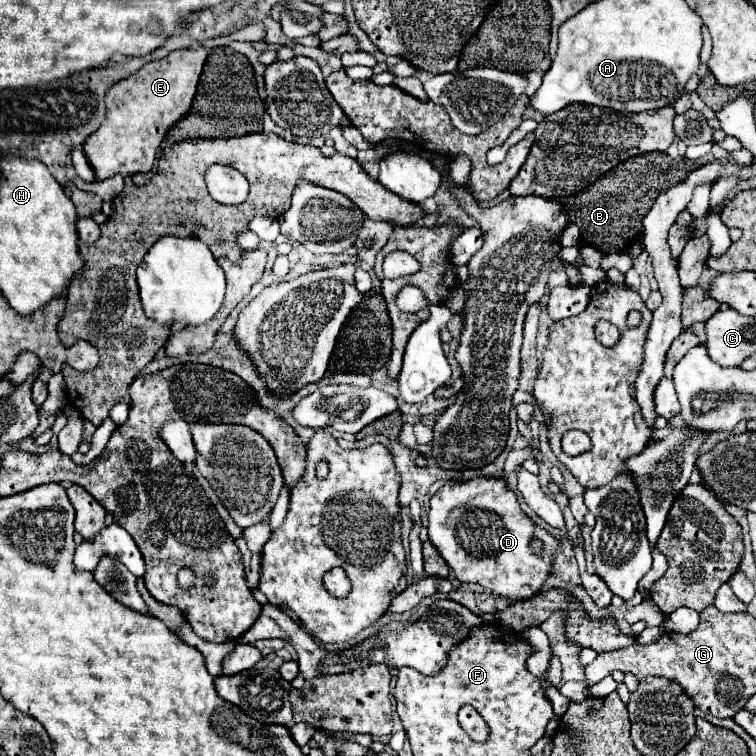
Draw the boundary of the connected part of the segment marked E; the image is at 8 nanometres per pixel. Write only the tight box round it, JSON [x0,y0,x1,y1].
[83,46,207,182]

